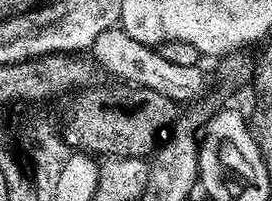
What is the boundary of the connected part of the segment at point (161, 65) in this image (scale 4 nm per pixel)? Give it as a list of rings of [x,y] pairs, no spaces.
[[[121,27],[105,28],[93,39],[91,44],[91,55],[95,63],[105,72],[110,71],[111,74],[125,79],[131,83],[130,86],[145,90],[147,88],[156,90],[158,93],[162,93],[167,97],[171,103],[178,103],[183,101],[186,97],[191,97],[195,93],[199,93],[199,89],[202,88],[203,71],[200,64],[195,66],[182,66],[176,63],[167,61],[159,53],[157,49],[152,49],[150,44],[145,44],[134,35],[130,35],[128,30]]]

